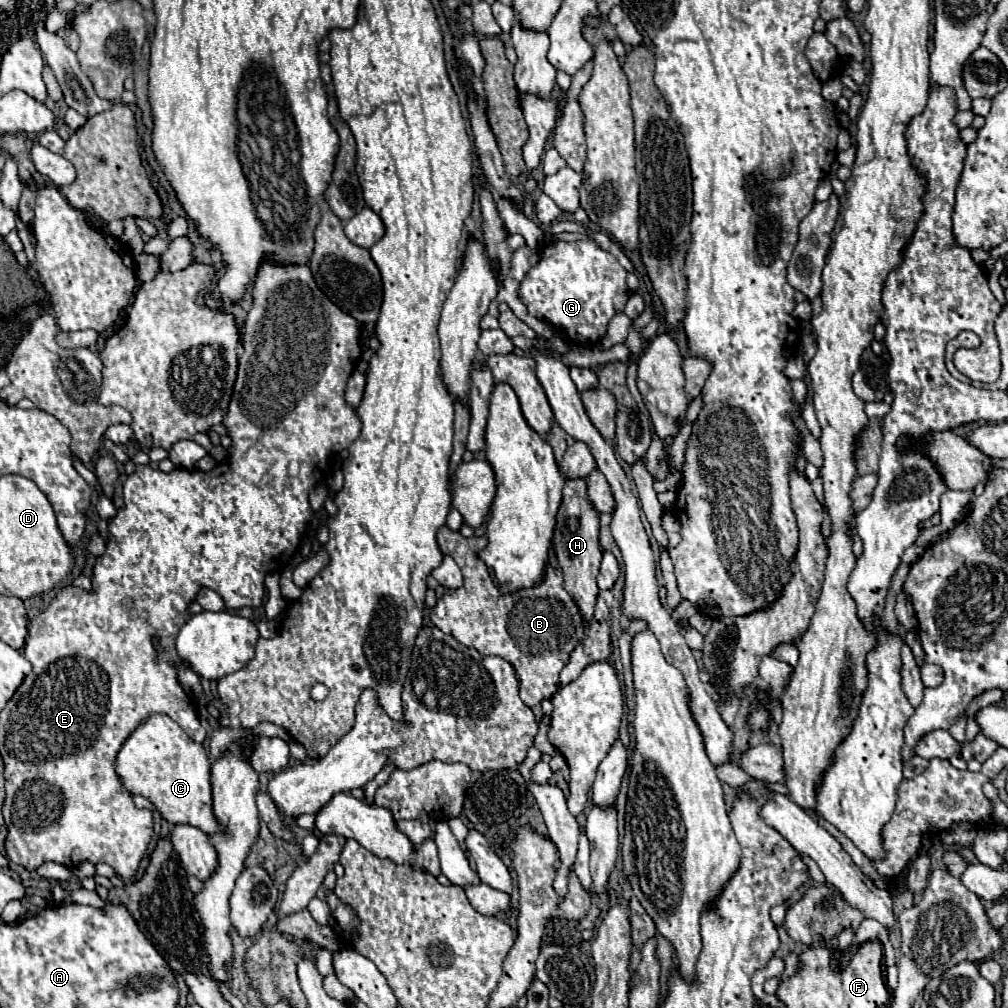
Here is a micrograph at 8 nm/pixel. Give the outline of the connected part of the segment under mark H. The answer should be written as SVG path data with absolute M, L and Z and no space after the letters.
M568 479L564 487L564 499L562 499L562 505L556 517L554 553L564 573L564 587L566 591L570 591L570 595L578 603L586 623L594 615L594 605L596 605L596 595L598 595L596 575L598 575L598 567L602 559L602 551L598 547L598 535L600 535L598 511L592 507L588 499L586 479Z

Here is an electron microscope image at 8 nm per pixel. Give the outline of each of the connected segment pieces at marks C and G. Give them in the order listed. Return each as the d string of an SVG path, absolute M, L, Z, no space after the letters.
M152 715L126 739L116 757L116 771L124 787L134 795L148 797L170 825L192 825L206 835L224 831L212 811L210 761L206 749L192 741L168 715Z
M592 239L546 243L542 247L542 259L528 271L520 285L520 299L530 315L560 329L570 343L598 343L610 319L618 311L624 311L628 301L626 269Z

